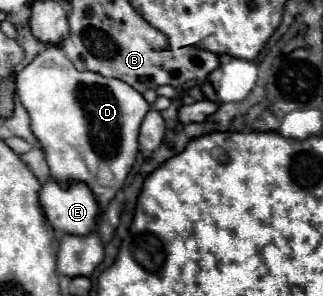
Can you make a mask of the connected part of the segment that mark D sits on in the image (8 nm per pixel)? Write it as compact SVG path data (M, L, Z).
M48 44L46 50L40 52L34 62L30 62L26 68L18 72L16 92L22 106L28 110L32 130L46 152L50 176L62 184L68 184L70 182L68 178L86 182L98 196L100 208L106 208L108 202L114 198L114 194L122 188L138 154L140 124L150 110L142 94L122 80L104 78L102 74L96 72L76 70L76 66L72 66L72 62L64 56L58 44Z

